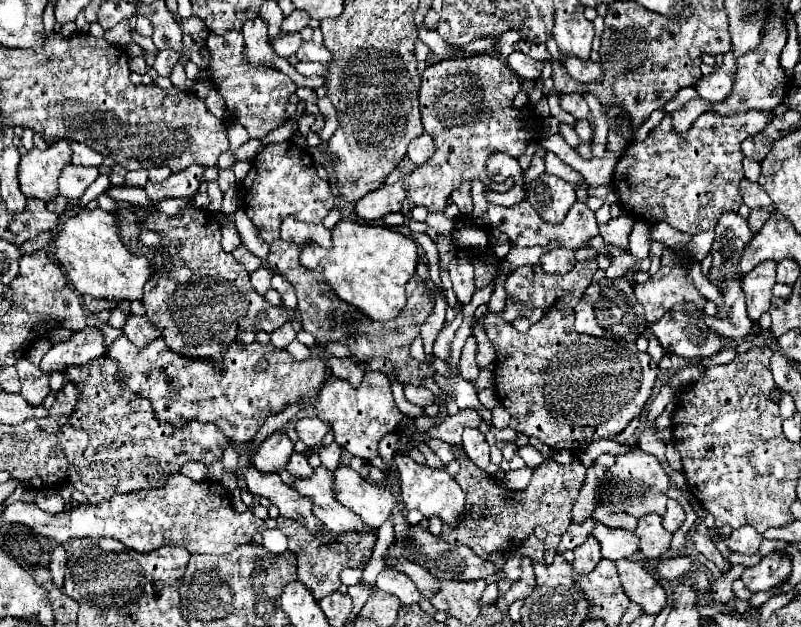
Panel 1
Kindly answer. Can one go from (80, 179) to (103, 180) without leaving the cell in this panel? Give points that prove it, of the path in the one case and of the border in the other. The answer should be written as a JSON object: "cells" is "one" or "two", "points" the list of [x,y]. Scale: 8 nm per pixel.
{"cells":"two","points":[[79,200],[83,196],[85,191],[89,188],[89,186],[91,186],[95,182],[99,175]]}

